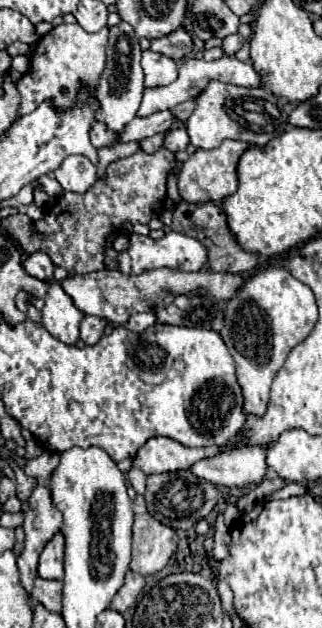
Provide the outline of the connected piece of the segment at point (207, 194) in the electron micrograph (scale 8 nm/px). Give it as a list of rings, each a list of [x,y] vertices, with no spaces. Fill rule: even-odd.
[[[225,140],[219,148],[197,150],[195,154],[191,154],[189,160],[181,166],[181,172],[177,176],[181,198],[193,204],[205,204],[205,202],[223,200],[229,194],[233,194],[233,190],[237,190],[237,162],[247,148],[249,148],[247,142]]]

